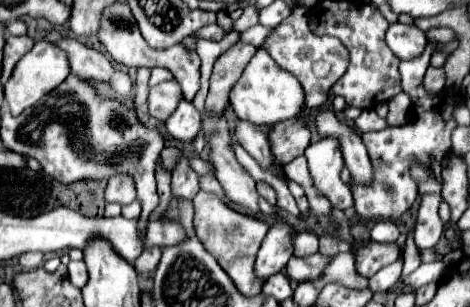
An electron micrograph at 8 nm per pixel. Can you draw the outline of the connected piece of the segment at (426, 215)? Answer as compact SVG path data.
M422 194L420 196L420 210L418 210L418 220L416 220L416 246L418 250L432 248L440 240L444 232L444 222L438 216L438 206L440 206L440 194Z

